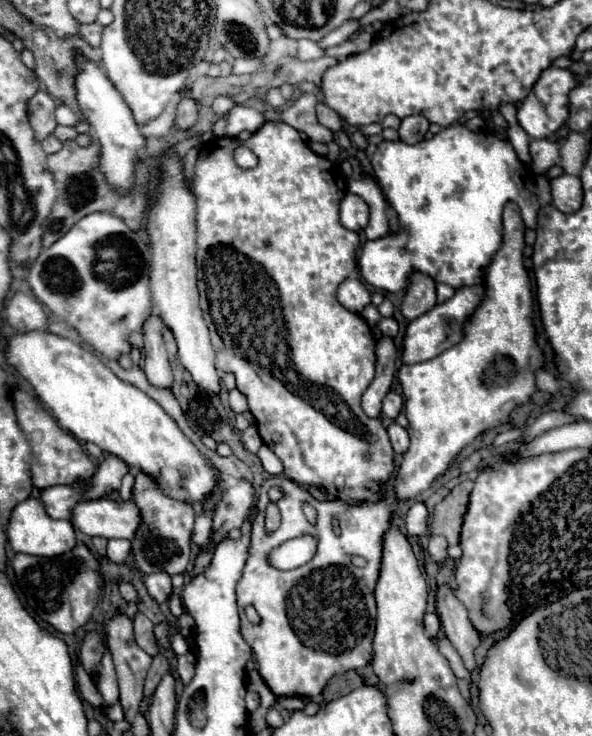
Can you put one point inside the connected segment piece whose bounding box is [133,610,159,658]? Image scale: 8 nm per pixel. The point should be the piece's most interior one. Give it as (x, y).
(143, 626)

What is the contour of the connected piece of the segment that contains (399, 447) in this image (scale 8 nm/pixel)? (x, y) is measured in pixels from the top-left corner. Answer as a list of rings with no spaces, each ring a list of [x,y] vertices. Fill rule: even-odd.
[[[397,422],[389,424],[387,434],[389,434],[389,440],[391,440],[391,446],[393,446],[395,454],[403,454],[403,452],[409,448],[409,436],[407,436],[407,430],[405,430],[403,426],[399,426]]]

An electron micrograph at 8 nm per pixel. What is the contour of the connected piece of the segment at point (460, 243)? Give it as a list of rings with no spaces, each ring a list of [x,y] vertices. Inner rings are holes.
[[[463,124],[443,128],[431,140],[419,144],[403,144],[383,140],[371,156],[379,186],[387,194],[387,200],[399,214],[399,232],[389,234],[383,240],[365,242],[357,266],[363,280],[375,288],[387,292],[399,292],[407,286],[415,268],[427,272],[435,282],[449,282],[453,288],[483,284],[485,268],[501,244],[501,212],[505,202],[515,202],[521,208],[521,218],[527,228],[535,228],[539,202],[535,196],[533,180],[527,186],[527,170],[517,158],[509,140],[499,140],[489,130],[467,130]]]

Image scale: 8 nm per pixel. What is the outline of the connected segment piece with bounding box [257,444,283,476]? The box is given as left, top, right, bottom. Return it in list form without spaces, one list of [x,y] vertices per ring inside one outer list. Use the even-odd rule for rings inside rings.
[[[263,444],[263,446],[259,448],[257,456],[261,458],[261,464],[263,464],[263,468],[265,468],[269,474],[273,474],[273,476],[283,474],[283,462],[275,456],[275,452],[273,452],[271,448],[267,448],[267,444]]]

